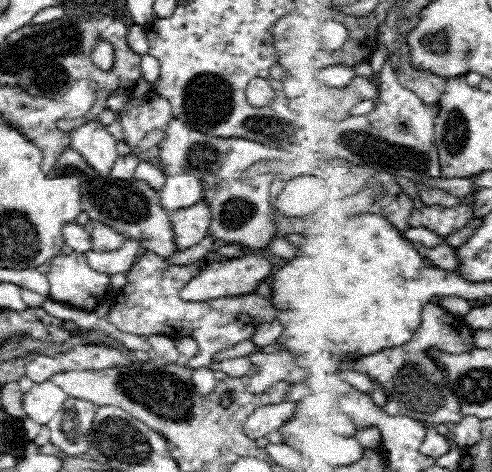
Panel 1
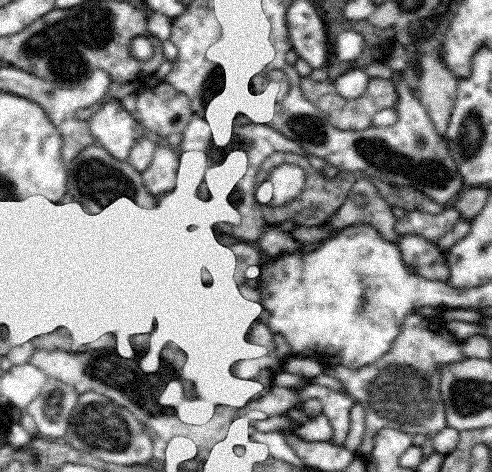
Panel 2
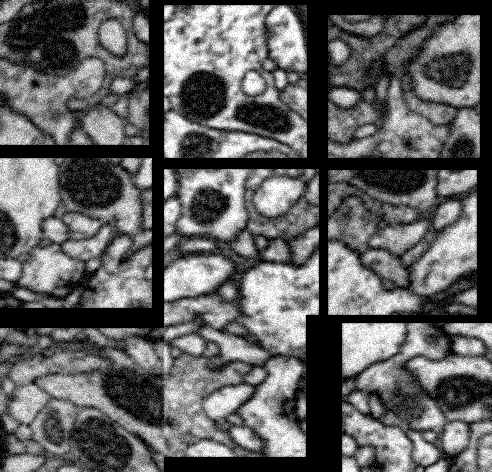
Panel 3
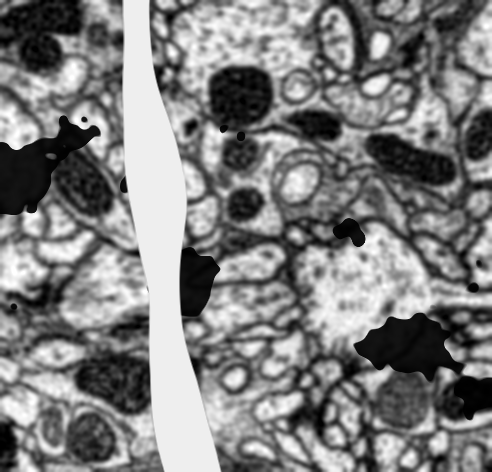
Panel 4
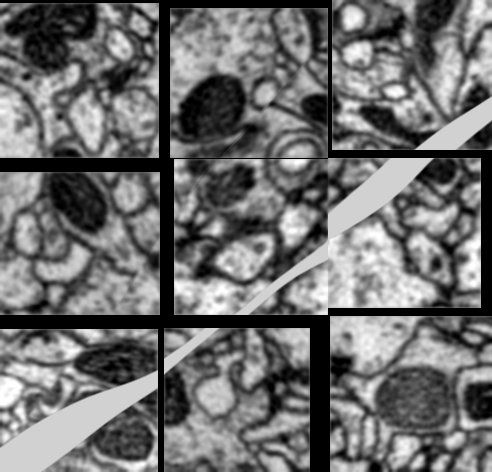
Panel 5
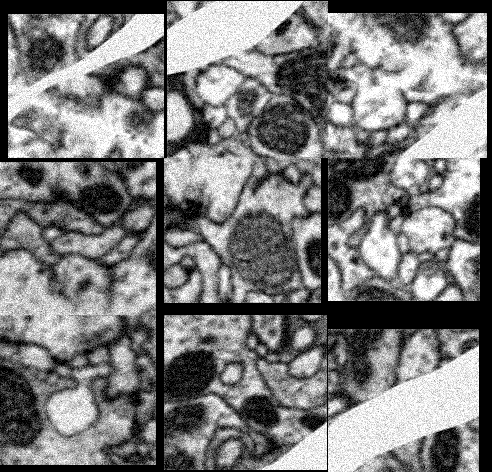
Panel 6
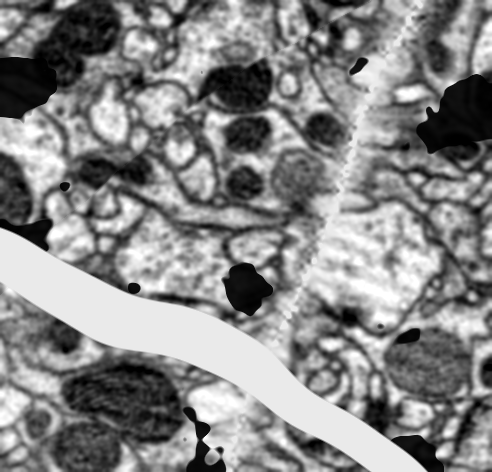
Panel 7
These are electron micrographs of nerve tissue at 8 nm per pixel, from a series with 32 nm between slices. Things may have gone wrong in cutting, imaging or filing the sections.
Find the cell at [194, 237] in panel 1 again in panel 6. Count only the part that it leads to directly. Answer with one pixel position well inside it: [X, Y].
[476, 36]

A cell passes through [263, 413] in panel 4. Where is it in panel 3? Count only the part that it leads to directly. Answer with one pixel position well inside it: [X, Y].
[223, 402]

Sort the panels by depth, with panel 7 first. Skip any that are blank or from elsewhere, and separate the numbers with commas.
7, 6, 5, 2, 4, 1, 3

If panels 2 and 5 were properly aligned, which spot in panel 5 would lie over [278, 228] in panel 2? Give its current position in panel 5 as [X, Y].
[296, 202]

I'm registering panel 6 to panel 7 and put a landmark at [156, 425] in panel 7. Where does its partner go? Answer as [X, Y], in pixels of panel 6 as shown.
[17, 431]

